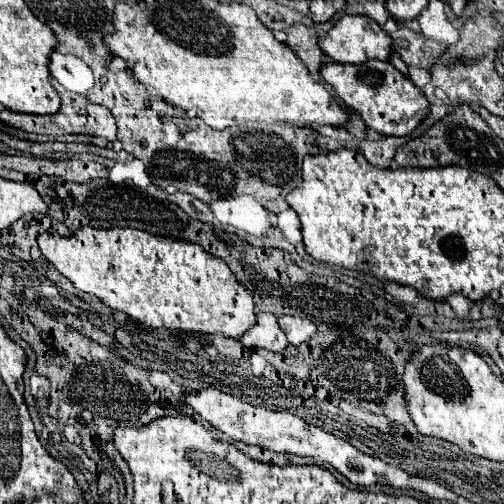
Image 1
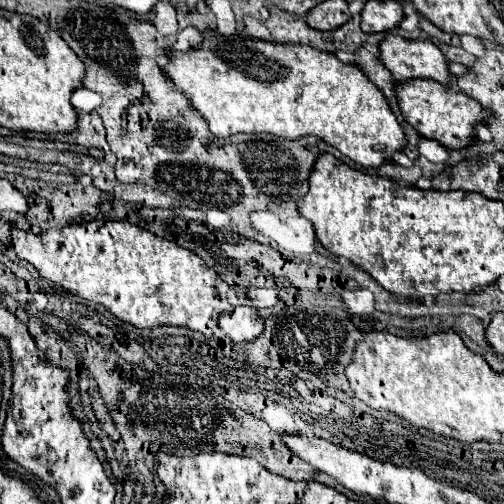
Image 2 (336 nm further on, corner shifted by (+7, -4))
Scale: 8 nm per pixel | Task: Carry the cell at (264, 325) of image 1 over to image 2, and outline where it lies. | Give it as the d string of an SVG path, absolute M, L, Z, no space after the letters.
M236 306L230 314L222 314L218 326L234 340L254 340L264 330L264 320L260 318L258 310L252 306Z

